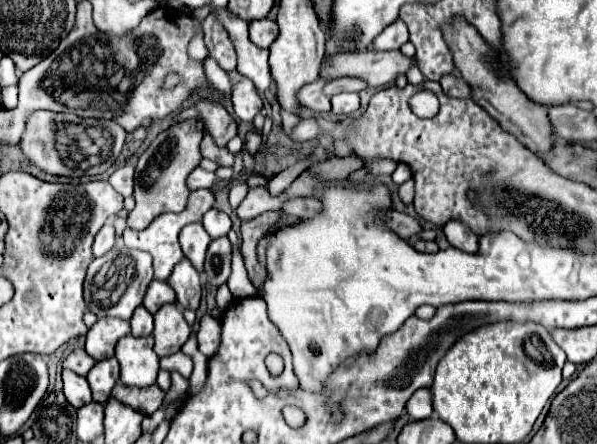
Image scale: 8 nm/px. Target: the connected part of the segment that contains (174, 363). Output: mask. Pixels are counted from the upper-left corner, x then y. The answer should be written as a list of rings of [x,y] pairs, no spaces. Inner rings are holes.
[[[179,351],[179,353],[175,353],[175,355],[169,355],[169,357],[161,357],[159,359],[159,365],[161,365],[161,369],[165,369],[165,371],[179,371],[183,377],[187,377],[189,379],[189,375],[191,375],[191,371],[193,371],[193,361],[191,361],[191,357],[189,355],[185,355],[183,351]]]

